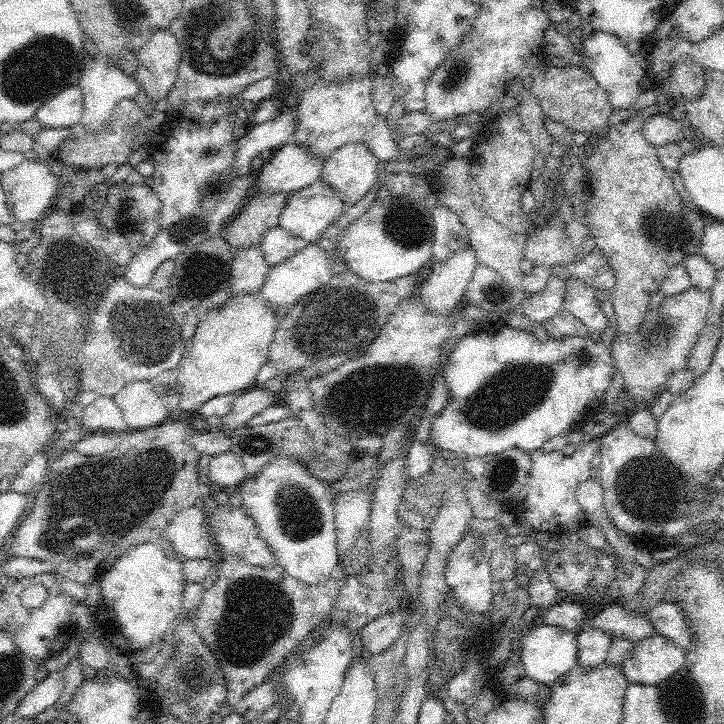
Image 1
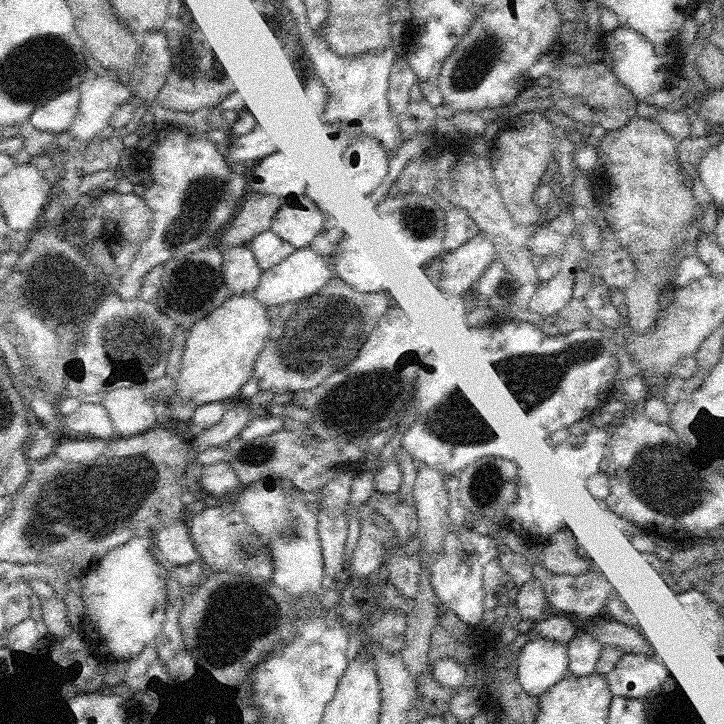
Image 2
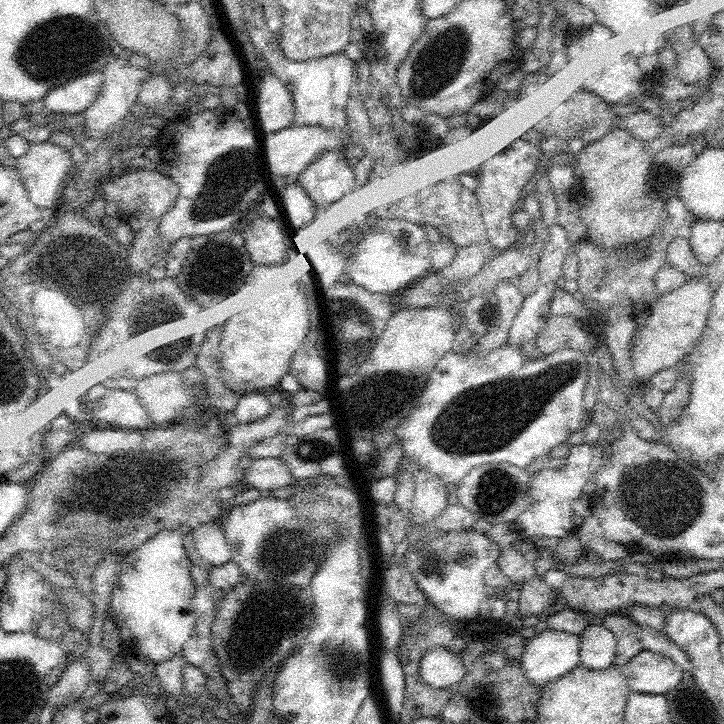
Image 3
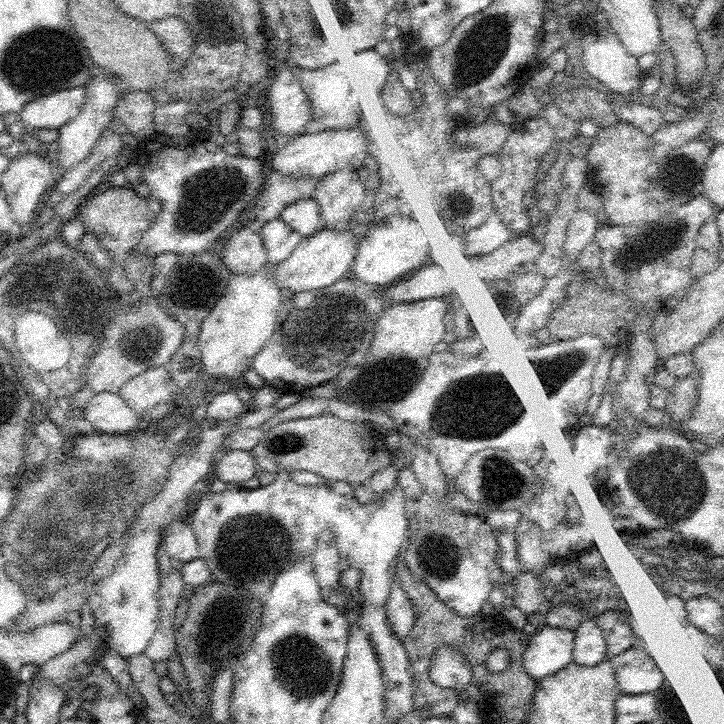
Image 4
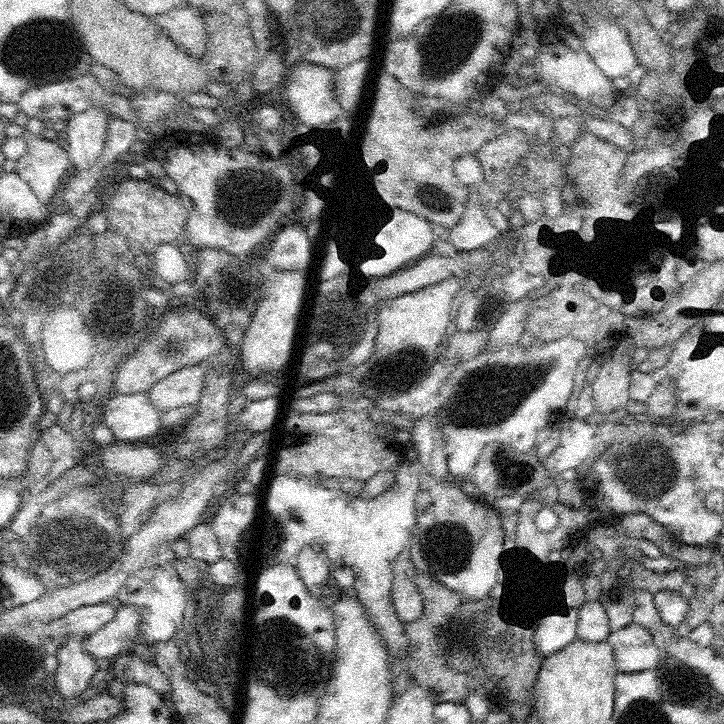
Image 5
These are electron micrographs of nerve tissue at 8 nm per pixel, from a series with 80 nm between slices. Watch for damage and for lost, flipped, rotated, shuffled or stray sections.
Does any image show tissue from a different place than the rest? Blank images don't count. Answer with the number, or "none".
none

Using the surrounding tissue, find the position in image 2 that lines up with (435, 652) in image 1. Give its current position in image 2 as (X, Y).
(435, 667)

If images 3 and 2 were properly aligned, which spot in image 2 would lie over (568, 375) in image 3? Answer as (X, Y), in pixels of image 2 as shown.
(586, 355)

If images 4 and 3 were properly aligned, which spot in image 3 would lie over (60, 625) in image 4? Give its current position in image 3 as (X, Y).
(83, 628)

